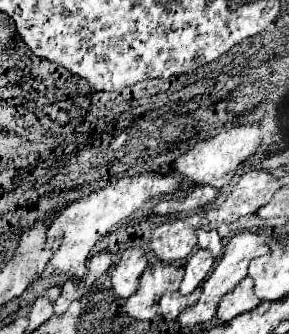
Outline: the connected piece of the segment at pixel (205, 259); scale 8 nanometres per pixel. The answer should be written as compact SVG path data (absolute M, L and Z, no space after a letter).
M201 248L193 256L189 256L189 260L185 264L185 276L183 276L183 282L179 286L179 292L187 296L197 286L201 286L201 282L207 278L209 270L213 268L213 262L215 262L215 258L207 250L201 250Z

